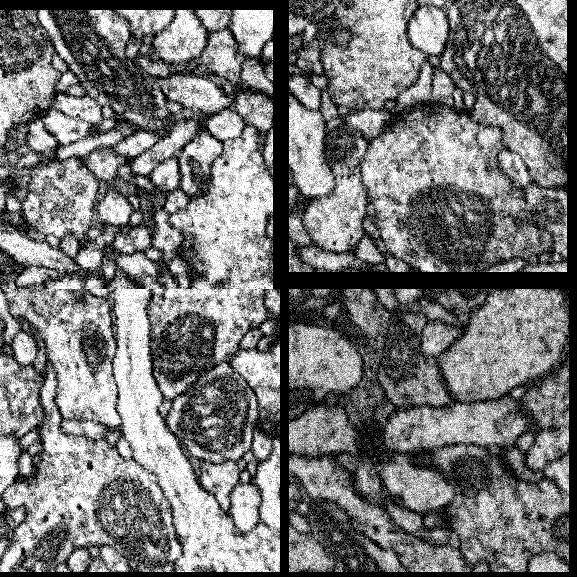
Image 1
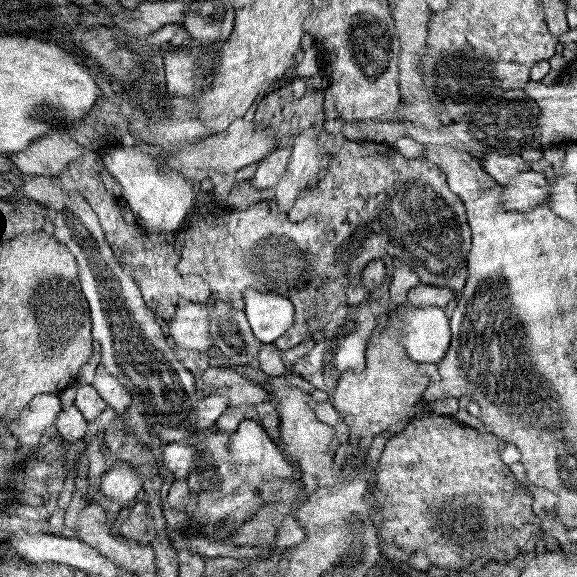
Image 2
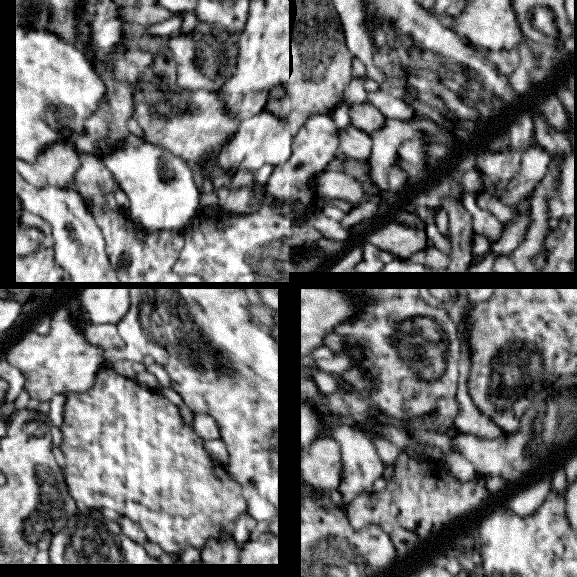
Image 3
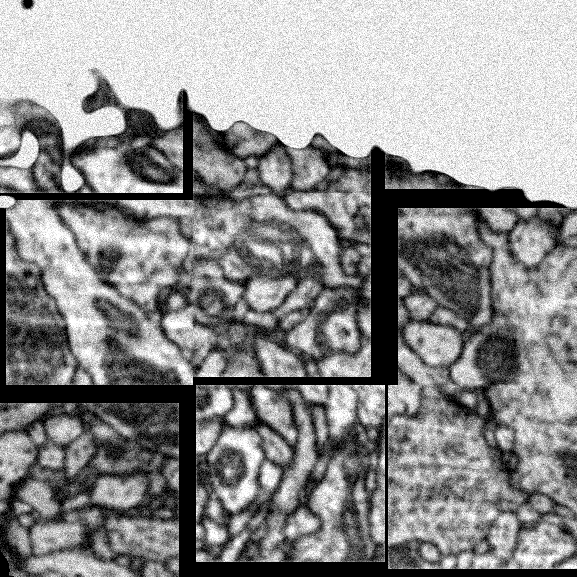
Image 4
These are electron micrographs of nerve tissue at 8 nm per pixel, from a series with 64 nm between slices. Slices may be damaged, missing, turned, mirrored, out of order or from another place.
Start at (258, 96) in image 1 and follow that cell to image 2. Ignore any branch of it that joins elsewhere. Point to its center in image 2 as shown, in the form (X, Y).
(267, 415)

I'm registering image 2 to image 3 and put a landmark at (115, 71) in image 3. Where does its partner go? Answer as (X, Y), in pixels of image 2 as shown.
(111, 77)

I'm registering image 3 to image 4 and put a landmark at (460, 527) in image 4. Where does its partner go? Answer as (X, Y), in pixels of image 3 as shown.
(171, 518)

